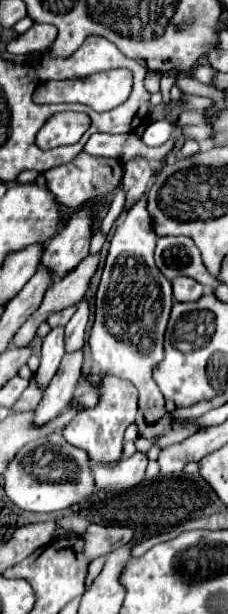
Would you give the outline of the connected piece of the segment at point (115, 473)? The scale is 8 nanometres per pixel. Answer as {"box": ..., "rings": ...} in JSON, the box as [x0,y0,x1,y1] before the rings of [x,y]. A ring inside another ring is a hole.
{"box":[92,451,148,491],"rings":[[[136,451],[132,457],[122,459],[114,465],[92,463],[92,475],[100,489],[124,491],[138,485],[144,479],[148,457],[142,451]]]}

